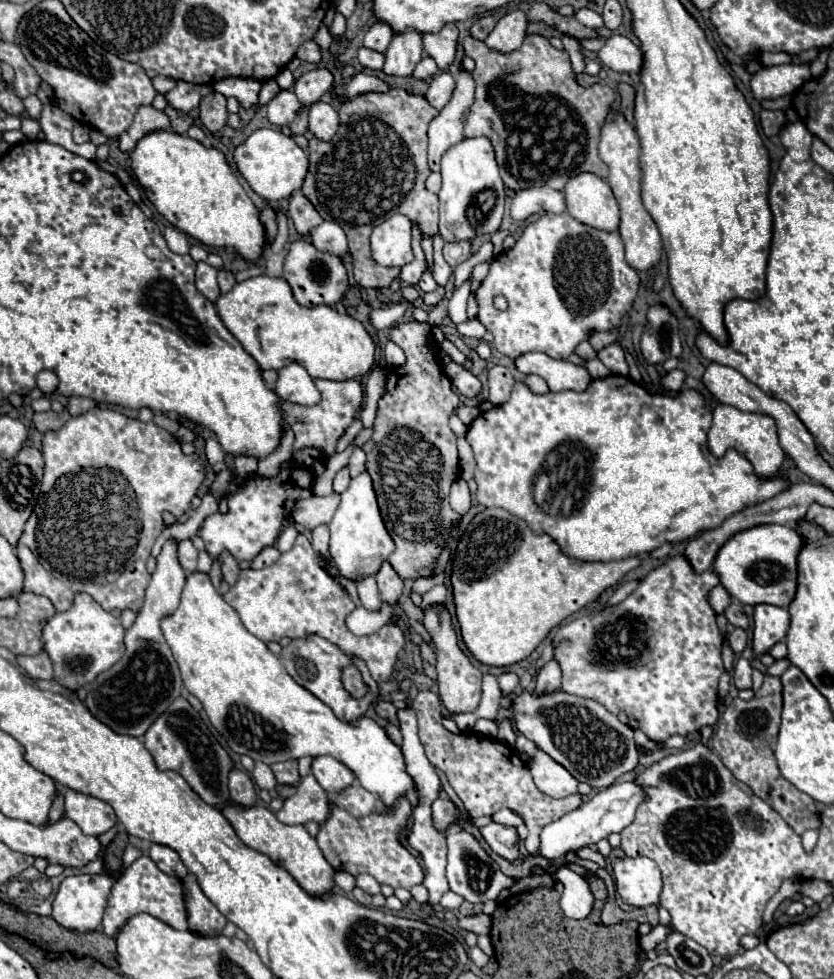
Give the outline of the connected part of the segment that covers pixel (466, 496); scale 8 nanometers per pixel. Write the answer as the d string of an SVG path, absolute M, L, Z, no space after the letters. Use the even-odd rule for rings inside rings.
M464 479L456 480L454 490L450 494L450 504L456 512L468 512L470 510L470 492L468 492L468 486L466 486Z

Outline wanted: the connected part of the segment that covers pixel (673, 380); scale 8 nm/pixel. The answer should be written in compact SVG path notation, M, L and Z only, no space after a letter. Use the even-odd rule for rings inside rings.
M680 369L672 370L672 372L668 372L668 374L664 374L664 376L660 378L662 388L664 388L664 390L674 390L674 392L681 390L682 382L684 382L684 372Z

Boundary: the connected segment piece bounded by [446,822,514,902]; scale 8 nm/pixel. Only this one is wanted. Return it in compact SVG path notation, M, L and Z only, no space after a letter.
M452 824L446 830L446 840L448 840L448 866L446 866L446 878L450 884L450 890L464 896L468 902L486 902L486 900L496 900L496 896L504 890L510 888L514 882L512 878L504 876L498 868L498 864L486 854L486 850L480 846L480 842L466 832L460 824Z

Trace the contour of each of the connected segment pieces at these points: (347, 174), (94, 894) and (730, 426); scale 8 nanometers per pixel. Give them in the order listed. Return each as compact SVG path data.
M388 90L386 94L368 92L358 94L356 98L344 98L338 102L340 112L340 128L330 142L320 142L320 138L312 138L308 142L310 154L310 170L306 174L302 194L314 204L318 214L324 220L340 224L340 228L348 236L348 250L352 254L352 272L354 280L362 288L388 288L394 278L398 278L400 268L384 268L378 266L370 256L368 236L374 224L380 224L392 214L404 214L410 220L416 220L424 234L434 236L438 232L438 196L426 190L424 182L430 174L426 160L426 144L428 144L428 124L436 118L438 110L432 108L424 96L410 94L406 90Z
M106 872L104 874L78 874L78 876L64 878L54 896L52 918L70 930L78 930L78 932L96 930L98 924L102 922L104 906L106 906L106 900L114 882L116 882L116 876L106 874Z
M720 404L714 408L714 422L712 422L712 428L708 432L708 450L714 456L724 456L724 450L728 450L728 448L736 448L740 454L744 454L752 462L754 472L758 476L764 476L764 478L776 474L786 458L786 454L778 442L776 422L770 416L742 412L734 406Z

